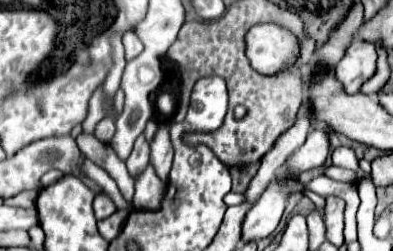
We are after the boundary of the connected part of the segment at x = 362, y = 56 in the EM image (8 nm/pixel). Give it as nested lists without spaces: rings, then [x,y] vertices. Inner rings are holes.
[[[352,42],[346,56],[336,64],[336,76],[346,92],[360,92],[362,84],[376,72],[376,50],[372,44]]]

